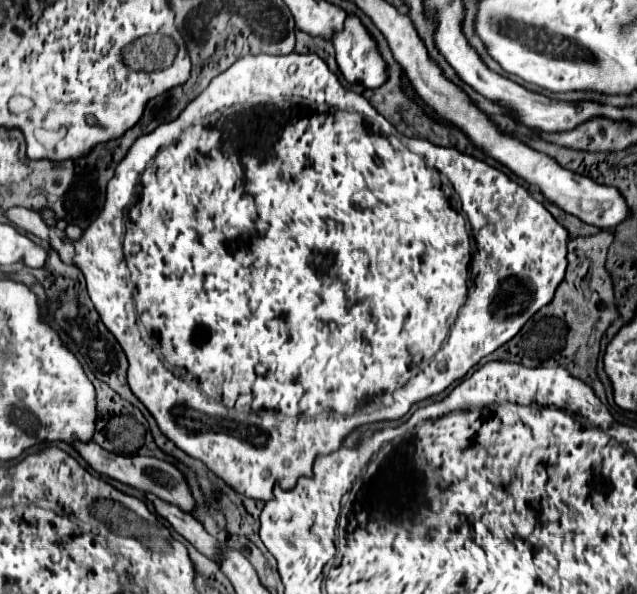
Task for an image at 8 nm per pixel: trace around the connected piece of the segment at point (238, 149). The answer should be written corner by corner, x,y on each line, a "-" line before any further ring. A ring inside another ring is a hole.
290,53
246,55
238,59
228,71
214,77
178,119
138,137
108,183
102,213
90,223
82,239
74,241
74,263
86,277
88,295
104,325
114,333
128,355
128,383
132,393
154,415
160,431
184,453
208,465
230,487
238,489
238,493
268,501
273,497
276,481
280,481
282,489
290,489
296,485
298,477
312,475
316,455
336,451
352,429
374,421
400,419
414,403
442,393
450,383
462,379
474,365
478,365
482,357
508,343
538,309
552,301
556,287
566,275
566,245
568,229
564,229
522,185
506,177
502,171
452,147
436,147
428,141
418,141
418,138
398,133
394,125
390,125
390,121
386,121
362,95
346,91
316,53
-
448,181
462,199
462,209
476,243
472,265
476,287
470,291
470,297
470,235
466,231
466,221
460,219
458,211
444,213
446,207
452,209
452,189
-
240,185
246,191
242,195
236,193
236,187
-
124,271
128,271
130,277
124,277
-
138,321
142,321
152,339
158,339
154,343
158,343
160,349
142,341

